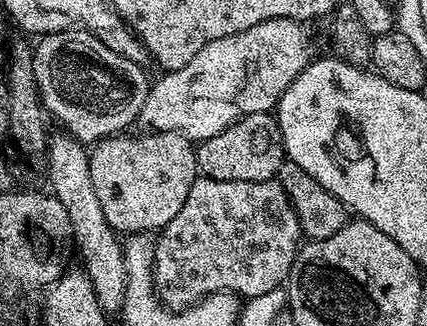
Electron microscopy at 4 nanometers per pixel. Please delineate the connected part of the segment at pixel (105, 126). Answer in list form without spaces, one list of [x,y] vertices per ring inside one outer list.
[[[81,28],[47,32],[39,37],[32,50],[32,69],[45,113],[51,119],[53,116],[63,131],[85,146],[91,146],[97,140],[105,140],[107,136],[123,133],[127,124],[135,125],[150,87],[150,79],[140,66],[134,66],[133,61],[114,54],[114,50],[102,46],[102,42],[94,38],[94,34],[83,32]]]

